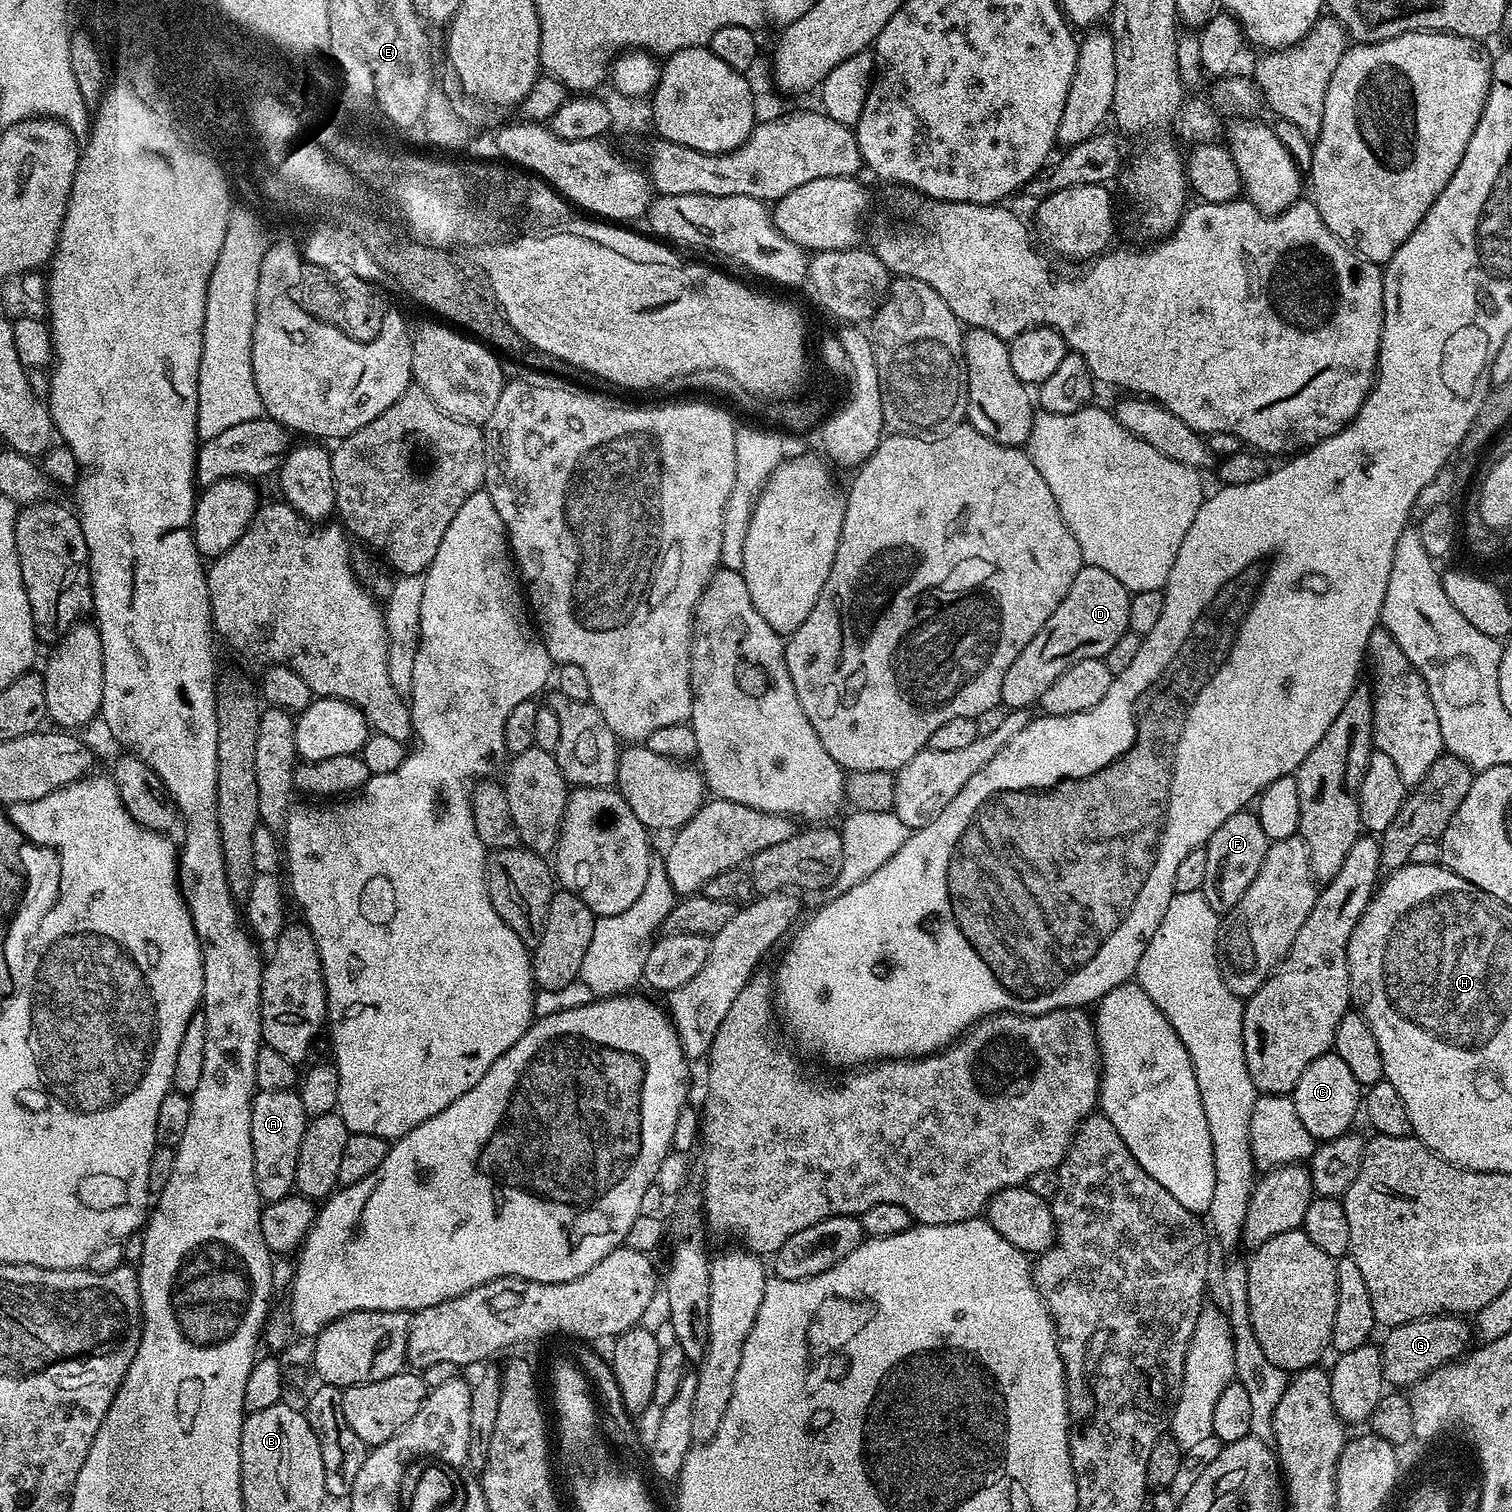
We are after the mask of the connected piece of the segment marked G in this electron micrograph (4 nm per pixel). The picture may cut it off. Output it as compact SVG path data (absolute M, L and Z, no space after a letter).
M1441 1314L1389 1327L1385 1331L1388 1333L1384 1336L1384 1344L1379 1345L1385 1381L1392 1386L1415 1386L1431 1372L1459 1361L1469 1351L1468 1339L1474 1336L1473 1329L1460 1320L1463 1319L1456 1314Z

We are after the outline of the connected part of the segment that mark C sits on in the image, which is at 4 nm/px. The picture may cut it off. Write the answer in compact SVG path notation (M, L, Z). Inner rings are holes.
M1335 1050L1322 1054L1302 1070L1302 1078L1292 1087L1290 1093L1292 1108L1298 1110L1300 1124L1306 1126L1313 1141L1323 1142L1345 1135L1362 1108L1362 1086L1354 1078L1346 1062L1338 1058Z

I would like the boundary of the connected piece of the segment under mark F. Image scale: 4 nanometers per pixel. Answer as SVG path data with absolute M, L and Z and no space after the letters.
M1245 810L1238 814L1230 814L1214 834L1210 834L1206 850L1206 882L1203 894L1206 902L1219 914L1225 914L1232 907L1238 906L1242 894L1254 882L1258 870L1262 866L1262 858L1266 858L1266 850L1270 841L1266 830L1262 830L1262 822L1255 811Z

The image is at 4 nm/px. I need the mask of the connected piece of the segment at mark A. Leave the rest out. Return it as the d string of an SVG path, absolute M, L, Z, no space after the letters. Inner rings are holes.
M299 1091L262 1092L252 1098L250 1142L254 1154L254 1178L261 1201L271 1202L293 1195L296 1186L298 1150L302 1146L309 1117L302 1106Z

